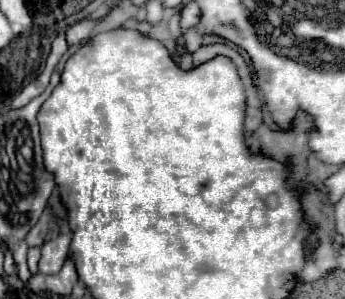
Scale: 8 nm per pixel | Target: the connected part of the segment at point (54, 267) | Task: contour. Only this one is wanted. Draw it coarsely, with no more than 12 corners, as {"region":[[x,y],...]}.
{"region":[[71,232],[41,246],[39,272],[57,274],[67,258]]}

